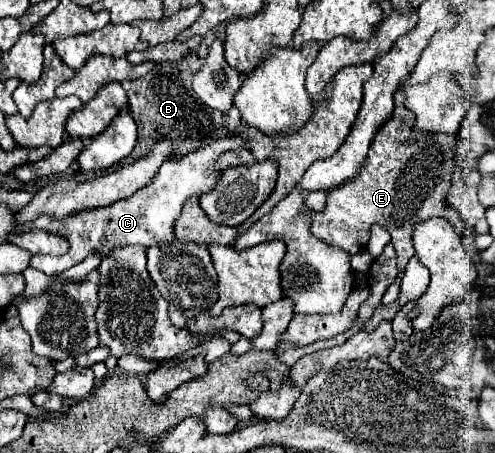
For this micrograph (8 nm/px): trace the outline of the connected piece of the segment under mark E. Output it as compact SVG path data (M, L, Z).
M395 92L395 110L391 118L375 132L371 148L367 152L365 162L355 178L349 182L335 186L327 192L327 202L321 212L311 214L311 232L327 244L343 248L347 254L357 254L365 248L369 238L371 224L381 224L389 230L393 238L393 246L397 250L397 282L389 286L383 296L383 304L393 304L399 296L399 284L405 272L409 258L415 254L411 244L413 226L421 220L429 220L433 216L443 216L457 228L457 234L463 232L465 224L461 214L447 204L447 190L451 186L453 172L453 152L457 148L455 136L445 134L421 134L419 138L411 138L411 126L415 116L403 104L405 92Z

